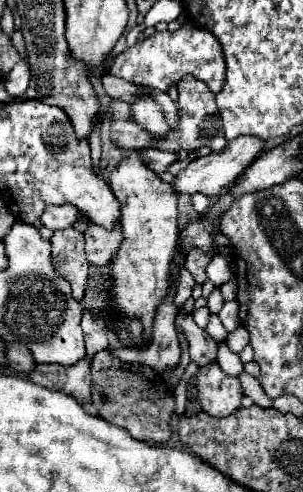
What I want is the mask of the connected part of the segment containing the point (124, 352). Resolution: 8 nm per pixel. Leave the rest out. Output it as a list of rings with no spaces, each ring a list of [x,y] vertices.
[[[174,284],[170,294],[166,296],[166,302],[158,308],[154,322],[154,336],[146,350],[108,349],[110,354],[129,364],[146,364],[154,368],[158,374],[162,374],[166,368],[176,366],[180,362],[180,342],[178,342],[178,332],[174,328],[174,314],[178,312],[178,308],[174,306],[172,296],[174,296]]]

